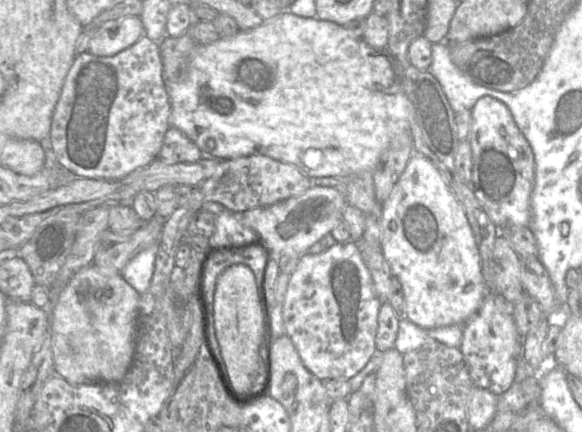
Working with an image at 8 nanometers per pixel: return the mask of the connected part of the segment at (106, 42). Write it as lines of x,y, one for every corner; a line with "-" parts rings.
139,16
105,22
91,38
87,51
94,56
113,56
133,45
144,34

